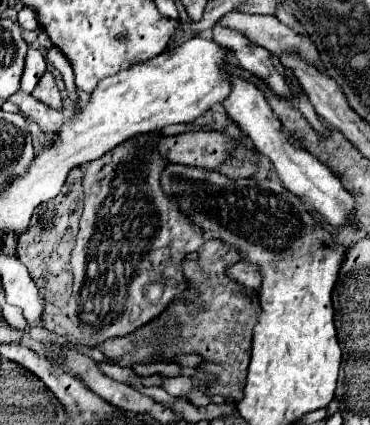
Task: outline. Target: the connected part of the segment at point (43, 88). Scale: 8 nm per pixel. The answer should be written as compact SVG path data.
M51 69L45 71L45 75L39 79L39 83L31 95L53 109L61 109L61 95L59 95L59 89L57 89L57 83L53 79Z

